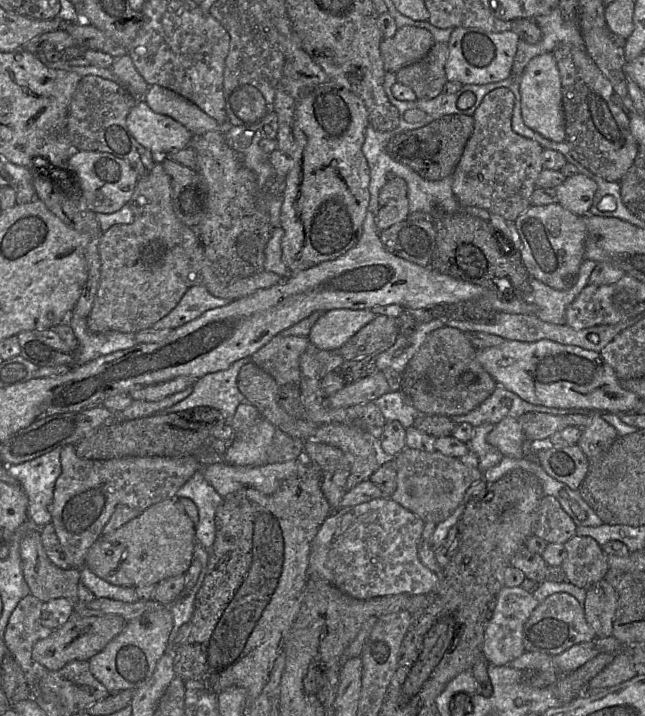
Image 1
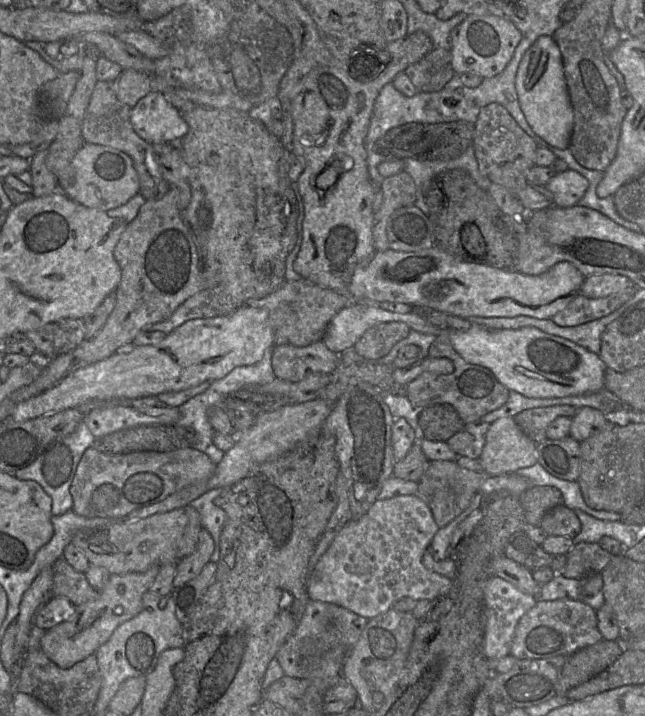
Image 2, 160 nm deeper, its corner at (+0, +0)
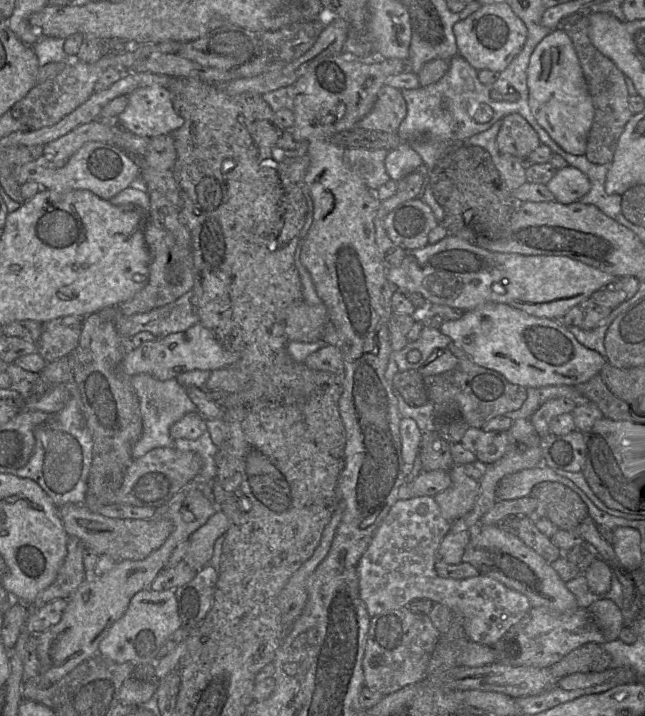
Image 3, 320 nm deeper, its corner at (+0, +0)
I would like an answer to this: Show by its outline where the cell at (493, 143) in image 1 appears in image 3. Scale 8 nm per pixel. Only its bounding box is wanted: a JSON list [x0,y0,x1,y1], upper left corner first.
[496,113,541,161]

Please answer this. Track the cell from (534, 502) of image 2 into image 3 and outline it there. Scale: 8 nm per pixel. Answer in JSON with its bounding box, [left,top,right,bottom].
[530,481,588,530]

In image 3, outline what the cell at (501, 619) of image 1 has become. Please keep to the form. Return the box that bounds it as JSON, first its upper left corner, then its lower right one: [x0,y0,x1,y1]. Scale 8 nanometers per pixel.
[357,496,531,646]

